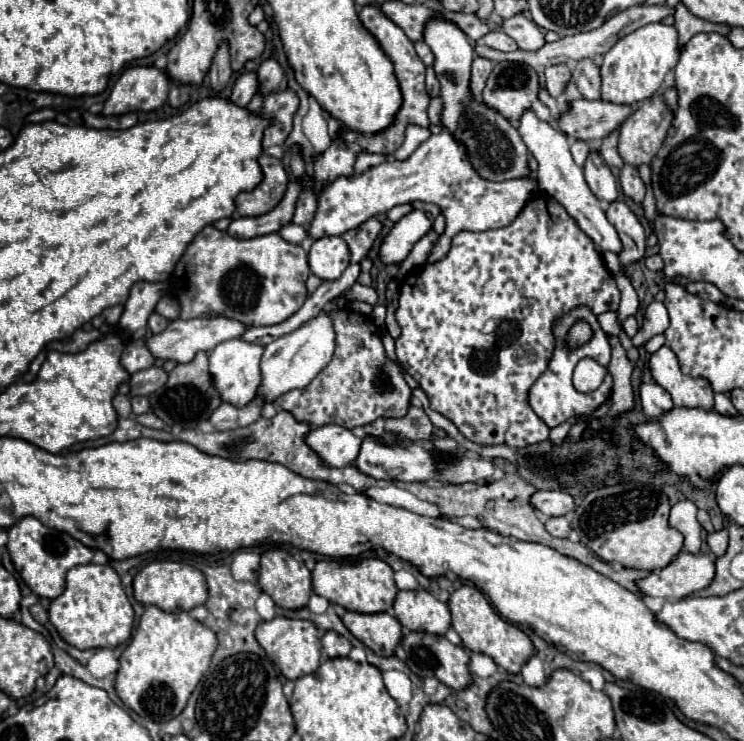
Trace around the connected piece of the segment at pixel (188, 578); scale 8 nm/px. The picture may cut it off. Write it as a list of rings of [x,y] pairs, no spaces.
[[[153,561],[145,565],[133,579],[135,599],[143,605],[157,605],[163,611],[189,611],[207,601],[207,581],[203,573],[187,563]]]

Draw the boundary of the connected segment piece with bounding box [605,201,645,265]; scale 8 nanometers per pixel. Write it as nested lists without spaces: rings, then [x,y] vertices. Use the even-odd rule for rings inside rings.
[[[623,201],[609,203],[605,211],[609,223],[617,229],[619,239],[623,243],[623,249],[619,253],[621,265],[629,265],[633,261],[639,261],[645,257],[645,231],[633,211]]]

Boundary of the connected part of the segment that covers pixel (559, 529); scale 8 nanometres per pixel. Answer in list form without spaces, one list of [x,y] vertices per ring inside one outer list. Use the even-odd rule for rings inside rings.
[[[551,517],[545,523],[545,529],[553,535],[553,537],[567,537],[571,531],[571,525],[567,521],[567,517]]]

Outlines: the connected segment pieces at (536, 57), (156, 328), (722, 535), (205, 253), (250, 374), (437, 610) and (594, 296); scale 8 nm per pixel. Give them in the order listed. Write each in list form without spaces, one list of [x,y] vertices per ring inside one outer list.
[[[637,5],[637,7],[629,7],[625,9],[623,13],[617,13],[615,17],[611,17],[609,21],[605,21],[599,29],[593,29],[593,31],[587,31],[587,33],[577,33],[577,35],[571,35],[571,37],[561,37],[559,41],[555,43],[545,43],[543,49],[537,49],[535,53],[531,51],[523,51],[523,49],[517,49],[517,51],[511,51],[511,53],[499,53],[497,49],[491,49],[483,43],[475,43],[475,55],[477,57],[487,57],[489,61],[493,63],[499,63],[499,61],[519,61],[519,63],[525,63],[525,65],[531,65],[531,67],[549,67],[549,65],[557,65],[557,63],[565,63],[569,59],[587,59],[587,57],[593,57],[595,53],[607,53],[621,37],[633,33],[635,29],[643,27],[643,25],[649,25],[649,23],[657,23],[661,21],[663,17],[671,15],[673,9],[671,7],[665,7],[665,5]]]
[[[151,313],[149,323],[147,323],[147,327],[151,329],[151,333],[161,333],[161,331],[163,331],[167,325],[169,325],[169,321],[167,321],[165,317],[157,315],[157,313]]]
[[[721,529],[721,531],[713,531],[713,533],[707,533],[707,543],[711,547],[711,551],[719,557],[727,551],[727,529]]]
[[[205,227],[193,243],[187,247],[183,257],[177,261],[173,271],[173,293],[181,305],[181,319],[195,317],[227,317],[235,321],[243,321],[245,325],[275,325],[285,321],[303,305],[307,297],[305,281],[309,277],[307,253],[301,245],[287,243],[279,233],[269,233],[253,239],[235,239],[227,235],[227,231],[219,231],[217,227]]]
[[[229,339],[225,343],[219,343],[213,351],[209,351],[209,375],[221,397],[221,403],[243,407],[247,405],[247,401],[253,401],[257,387],[261,383],[261,371],[259,371],[261,355],[263,355],[261,345],[253,345],[241,339]]]
[[[423,589],[399,591],[393,605],[393,615],[407,631],[445,635],[451,627],[449,607]]]
[[[533,195],[525,207],[521,209],[521,213],[517,215],[517,219],[501,229],[489,229],[489,231],[481,231],[481,233],[457,233],[451,241],[451,249],[449,253],[437,261],[437,263],[425,263],[413,271],[407,273],[407,277],[403,279],[401,287],[399,287],[399,309],[395,311],[397,323],[401,327],[401,335],[395,339],[395,351],[397,351],[397,359],[401,363],[401,367],[419,383],[419,387],[425,391],[425,395],[429,397],[429,405],[433,411],[445,415],[447,419],[451,419],[455,423],[455,427],[463,433],[463,437],[467,437],[473,443],[479,445],[509,445],[509,447],[527,447],[527,445],[535,445],[541,443],[549,437],[549,427],[543,423],[541,417],[537,417],[537,413],[531,409],[529,405],[529,389],[531,385],[545,373],[549,359],[553,357],[553,349],[555,349],[555,335],[553,335],[553,325],[559,317],[563,317],[565,313],[569,313],[571,309],[575,309],[577,305],[585,305],[589,307],[595,315],[605,313],[605,311],[615,311],[619,307],[619,299],[621,293],[615,285],[613,275],[607,271],[601,253],[597,251],[595,243],[591,241],[591,237],[587,237],[577,221],[567,215],[567,211],[553,199],[547,195]]]

